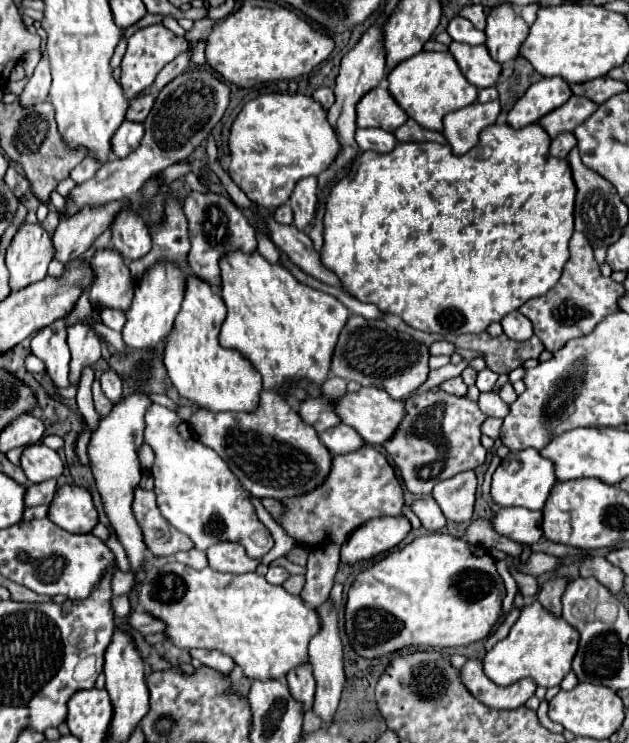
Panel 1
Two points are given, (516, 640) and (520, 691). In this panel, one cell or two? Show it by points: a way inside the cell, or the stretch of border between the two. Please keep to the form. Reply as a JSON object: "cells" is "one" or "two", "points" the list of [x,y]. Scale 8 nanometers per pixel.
{"cells":"two","points":[[483,660],[484,672],[497,685],[509,686],[514,684],[514,682],[520,681],[522,678],[530,677],[536,681],[539,687]]}

